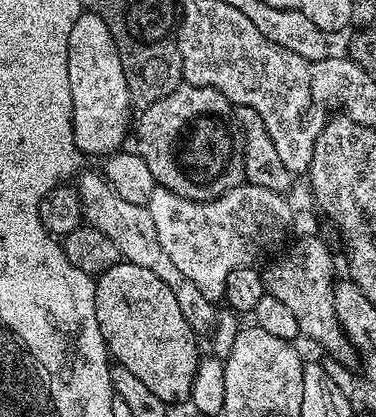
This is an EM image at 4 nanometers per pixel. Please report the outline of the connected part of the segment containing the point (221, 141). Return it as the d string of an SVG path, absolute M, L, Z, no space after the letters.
M183 82L181 87L172 89L172 93L168 93L168 97L160 97L160 101L156 101L156 105L148 105L141 108L139 117L136 119L136 131L138 127L138 147L136 146L137 154L141 155L142 159L148 165L148 169L152 173L155 184L157 186L168 189L172 193L176 193L185 199L192 201L208 201L220 197L228 189L236 189L241 187L246 177L246 158L244 157L244 141L242 140L242 131L238 127L237 121L234 119L234 107L230 100L224 97L224 93L220 93L211 87L201 87L200 85L192 85L188 82Z

